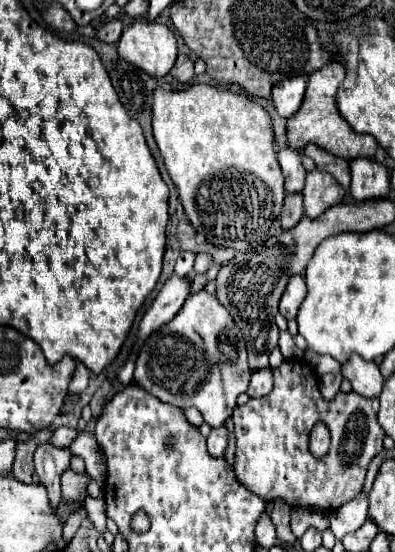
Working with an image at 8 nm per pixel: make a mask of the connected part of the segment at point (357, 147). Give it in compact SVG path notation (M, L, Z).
M335 60L325 64L321 70L313 72L307 78L305 100L303 100L299 112L287 120L287 138L289 138L291 148L303 148L305 144L313 142L313 144L325 148L327 152L331 152L339 158L345 158L345 160L375 156L375 150L379 146L377 140L369 134L357 134L349 126L349 122L345 122L345 118L341 116L341 112L337 108L335 96L337 96L337 88L341 86L341 80L345 80L345 66Z

